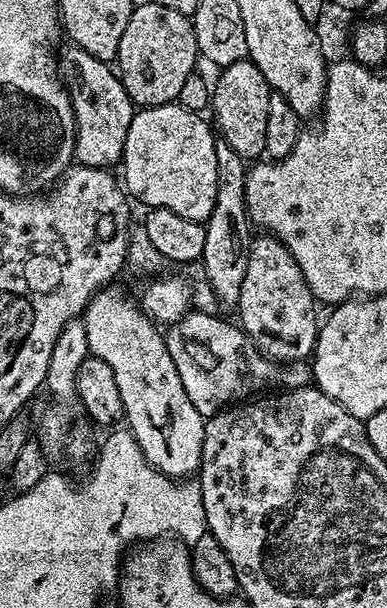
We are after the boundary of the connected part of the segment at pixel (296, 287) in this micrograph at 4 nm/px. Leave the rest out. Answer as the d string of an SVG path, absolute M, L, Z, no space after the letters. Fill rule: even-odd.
M254 237L247 246L243 288L235 313L241 317L239 326L249 335L263 357L274 364L300 363L308 359L317 343L318 303L291 252L278 238Z

